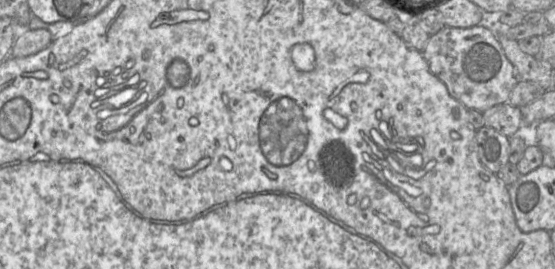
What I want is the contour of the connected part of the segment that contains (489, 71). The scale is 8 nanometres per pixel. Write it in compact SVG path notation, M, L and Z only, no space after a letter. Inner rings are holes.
M492 21L468 28L445 26L430 35L421 52L431 72L446 85L450 95L467 109L481 113L495 105L508 103L512 89L520 80L503 51Z

